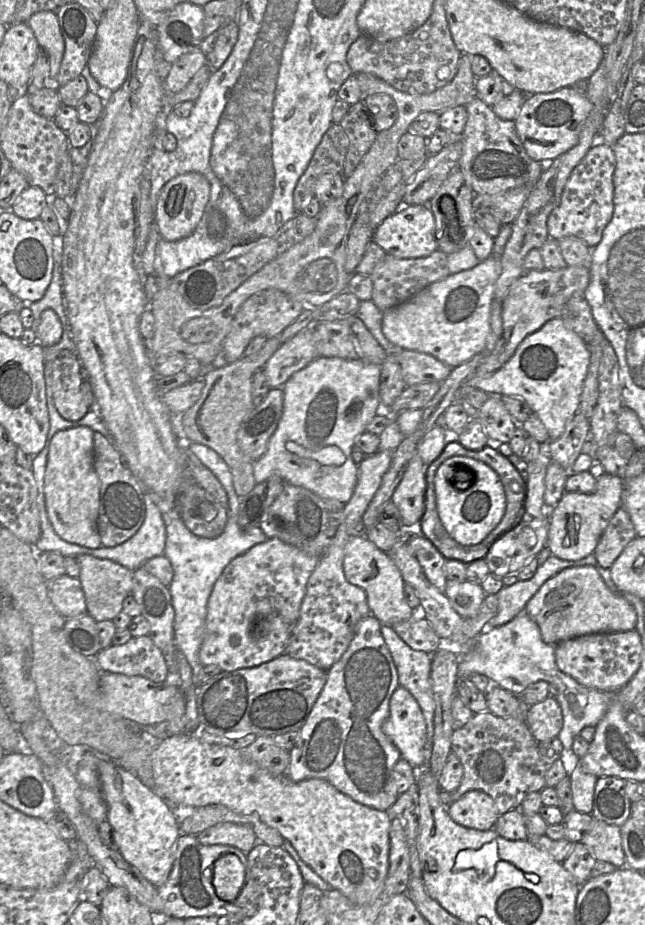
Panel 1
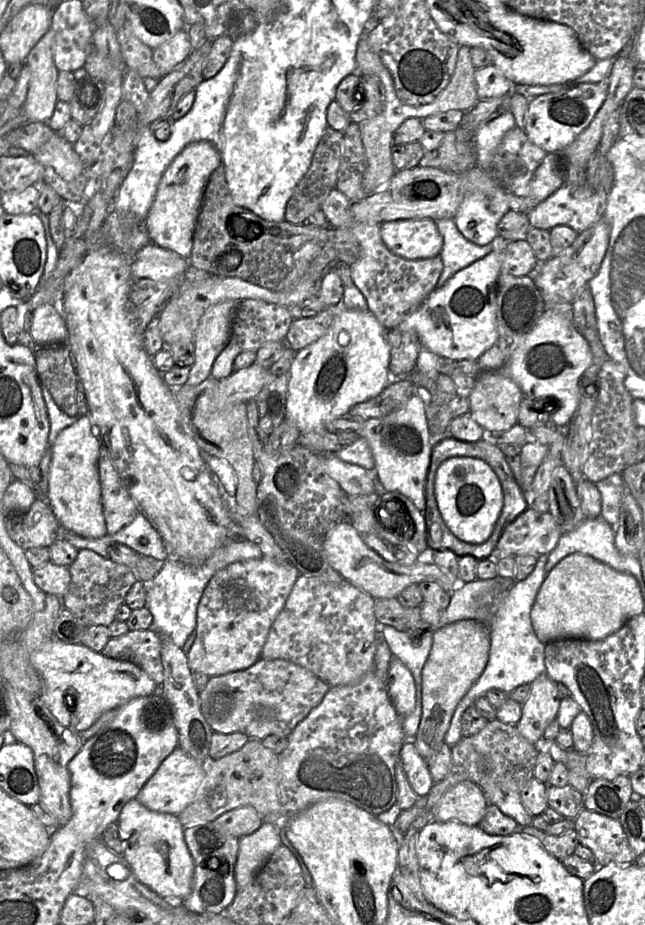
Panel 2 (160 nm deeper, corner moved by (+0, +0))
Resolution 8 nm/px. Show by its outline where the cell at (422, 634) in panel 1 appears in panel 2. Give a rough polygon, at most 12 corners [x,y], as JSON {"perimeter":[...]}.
{"perimeter":[[397,598],[374,600],[379,624],[401,632],[423,631],[420,609]]}

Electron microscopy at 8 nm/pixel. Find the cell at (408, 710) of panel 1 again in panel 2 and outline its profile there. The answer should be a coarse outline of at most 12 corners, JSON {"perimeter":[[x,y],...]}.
{"perimeter":[[396,657],[388,670],[388,692],[400,717],[416,705],[410,670]]}

